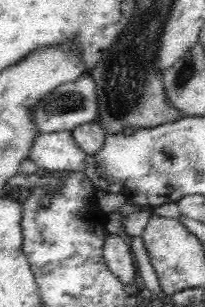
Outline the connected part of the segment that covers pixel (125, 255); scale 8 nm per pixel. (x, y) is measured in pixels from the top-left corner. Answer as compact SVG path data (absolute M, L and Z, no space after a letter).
M106 234L104 249L102 249L103 259L112 274L117 275L120 282L128 291L135 289L134 274L134 256L131 247L127 245L126 238L122 234Z

